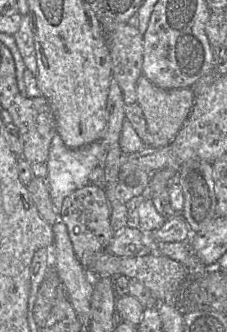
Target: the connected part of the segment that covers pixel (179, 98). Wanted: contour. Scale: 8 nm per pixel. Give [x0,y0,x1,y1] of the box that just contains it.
[136,75,194,147]

